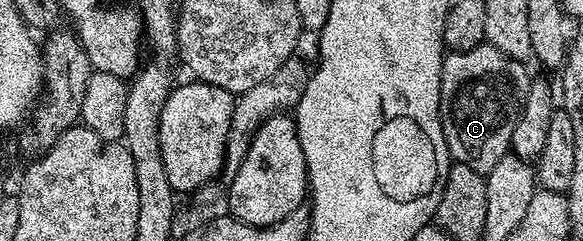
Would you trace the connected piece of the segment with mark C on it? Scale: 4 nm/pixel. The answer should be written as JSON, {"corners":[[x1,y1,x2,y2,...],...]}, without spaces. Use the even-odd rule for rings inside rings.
{"corners":[[482,44,470,50,455,50,446,53,441,60,441,123,443,136,453,162,467,164,475,172,487,175,499,160,511,150,511,132,515,128,525,97,529,91,531,74,525,71,525,62,515,60,499,48]]}

